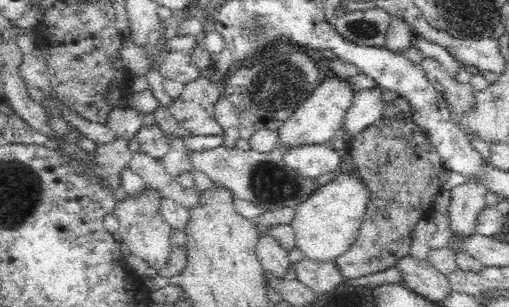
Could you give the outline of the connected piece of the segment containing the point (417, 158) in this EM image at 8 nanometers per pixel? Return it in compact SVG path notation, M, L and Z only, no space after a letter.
M403 97L386 102L380 120L374 122L368 130L356 135L348 142L352 148L354 162L348 166L358 166L358 174L370 192L370 203L359 228L358 236L352 246L335 258L335 264L345 280L360 278L386 268L395 266L397 260L410 255L412 233L419 220L430 218L434 206L434 196L440 192L439 176L445 169L439 152L429 141L428 135L420 131L420 127L412 121L411 106Z

